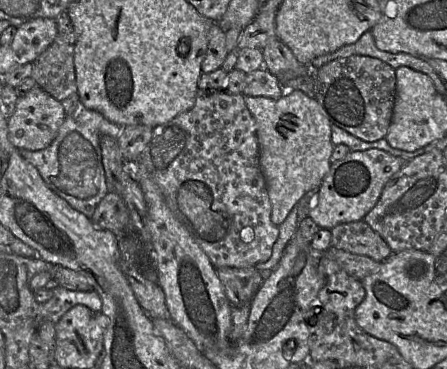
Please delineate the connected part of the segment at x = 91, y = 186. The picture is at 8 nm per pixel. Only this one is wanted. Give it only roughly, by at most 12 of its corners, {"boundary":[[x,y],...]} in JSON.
{"boundary":[[79,101],[43,150],[19,149],[92,218],[108,193],[100,137],[121,126]]}

